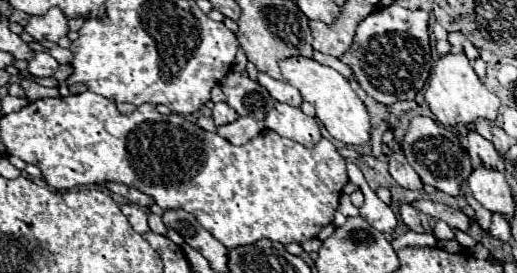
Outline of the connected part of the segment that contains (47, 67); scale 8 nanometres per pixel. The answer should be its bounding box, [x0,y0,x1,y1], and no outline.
[28,52,58,78]

